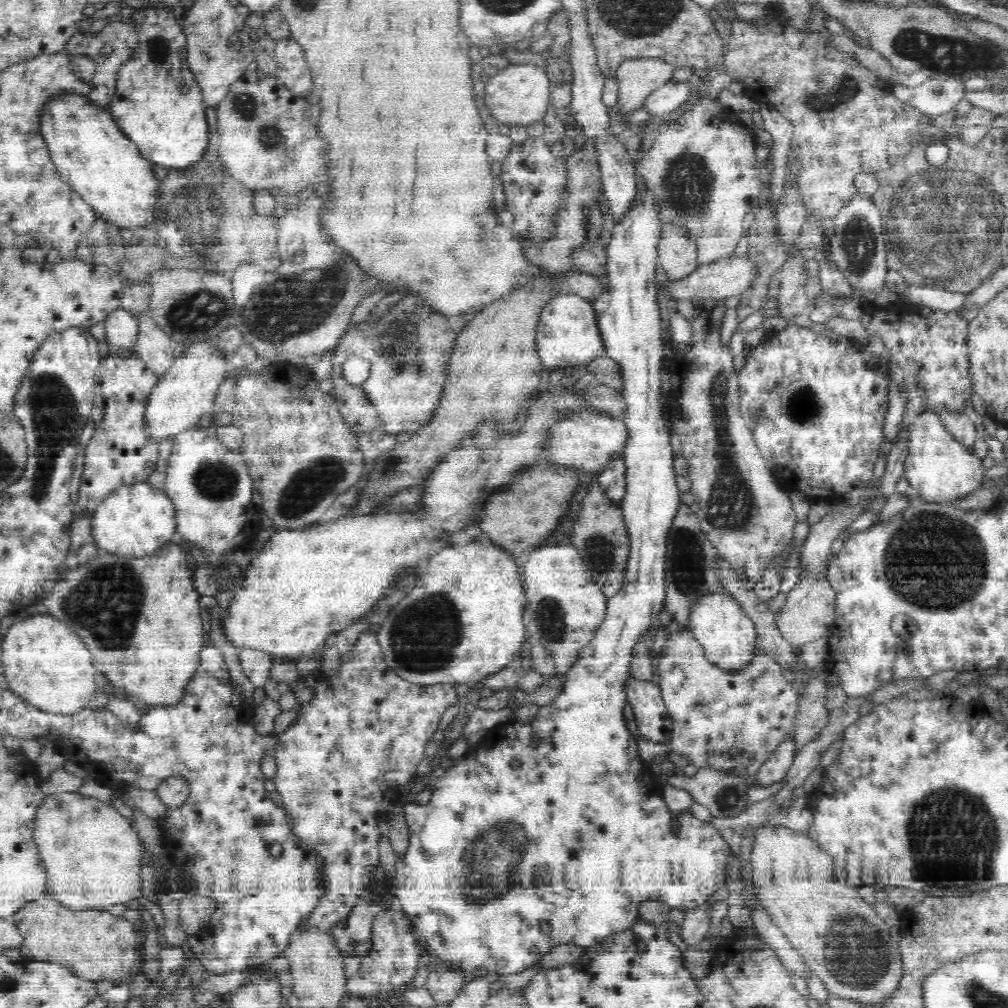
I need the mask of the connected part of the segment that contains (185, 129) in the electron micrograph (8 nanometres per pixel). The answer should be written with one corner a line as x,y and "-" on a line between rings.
143,7
132,16
142,24
141,55
118,71
117,92
108,110
148,160
167,168
184,168
202,160
208,148
208,122
200,87
186,64
186,37
176,11

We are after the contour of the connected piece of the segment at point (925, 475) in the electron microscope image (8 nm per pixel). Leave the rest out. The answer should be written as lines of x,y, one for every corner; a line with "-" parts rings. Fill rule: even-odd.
934,412
911,417
911,424
913,429
903,476
916,490
920,500
949,504
982,488
984,480
988,480
986,468
982,464
983,457
976,456
971,447
958,442

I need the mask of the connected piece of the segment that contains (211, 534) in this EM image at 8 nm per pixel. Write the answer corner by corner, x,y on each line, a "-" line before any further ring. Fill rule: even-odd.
200,427
186,428
176,435
175,443
171,455
167,458
167,471
164,489
168,496
173,500
177,514
177,532
176,540
181,546
194,546
202,552
206,559
205,563
208,569
212,571
210,579
216,587
216,594
219,592
228,592
235,594
243,590
243,582
246,578
246,571
240,571
240,566
228,566
228,558
234,554
236,548
242,544
226,541
229,536
238,536
243,526
246,524
248,516
248,506
252,505
252,479
250,478
246,463
240,454
240,451
227,449
216,435
209,433

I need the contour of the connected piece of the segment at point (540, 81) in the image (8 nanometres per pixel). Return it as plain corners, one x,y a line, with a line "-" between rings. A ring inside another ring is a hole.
510,62
506,67
490,77
483,87
485,105
491,110
492,115
497,117
501,125
524,125
534,124
545,118
546,111
551,105
552,92
550,79
542,67
534,63
513,64

